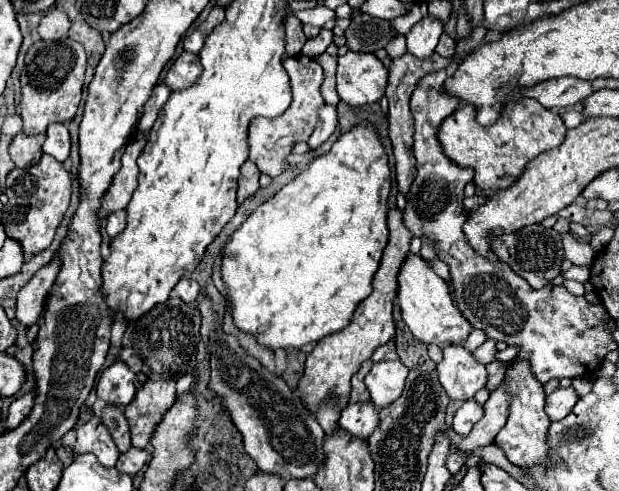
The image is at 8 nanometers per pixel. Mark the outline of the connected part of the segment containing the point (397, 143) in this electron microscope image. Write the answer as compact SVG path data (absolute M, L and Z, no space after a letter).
M405 52L401 58L393 58L391 64L389 64L389 82L387 82L387 88L385 88L385 96L389 100L389 138L393 142L393 154L395 154L395 160L397 160L397 186L403 194L407 194L409 190L409 184L413 182L413 172L415 172L415 164L413 164L413 152L411 152L411 146L413 146L413 116L411 116L411 110L409 110L409 96L413 92L413 88L417 86L417 80L421 80L421 76L429 74L429 72L435 72L435 70L441 70L449 64L451 60L439 56L439 54L433 54L429 58L417 58L409 52Z

